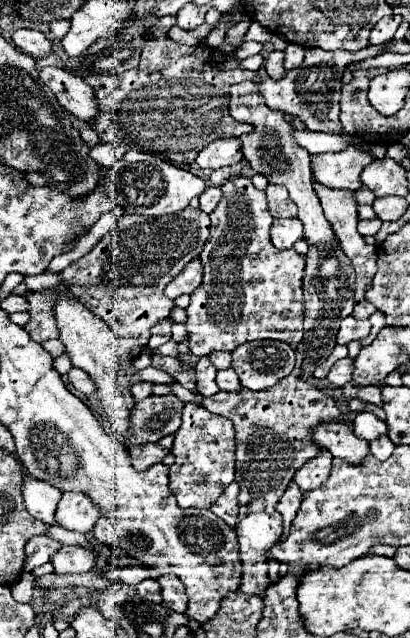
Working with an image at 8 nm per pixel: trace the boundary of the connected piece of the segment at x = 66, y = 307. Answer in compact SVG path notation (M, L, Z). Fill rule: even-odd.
M44 272L34 276L26 276L24 284L32 292L44 292L44 290L54 290L58 292L58 298L54 302L54 316L58 322L60 330L60 340L66 346L66 352L72 360L72 366L82 368L84 372L90 374L90 378L96 382L96 392L100 402L104 404L104 410L108 414L108 420L116 428L120 436L126 436L128 432L128 414L130 408L134 406L134 396L130 394L130 378L126 376L126 370L122 364L118 364L118 338L114 332L104 324L102 318L94 316L76 296L68 292L68 288L62 284L60 272Z

